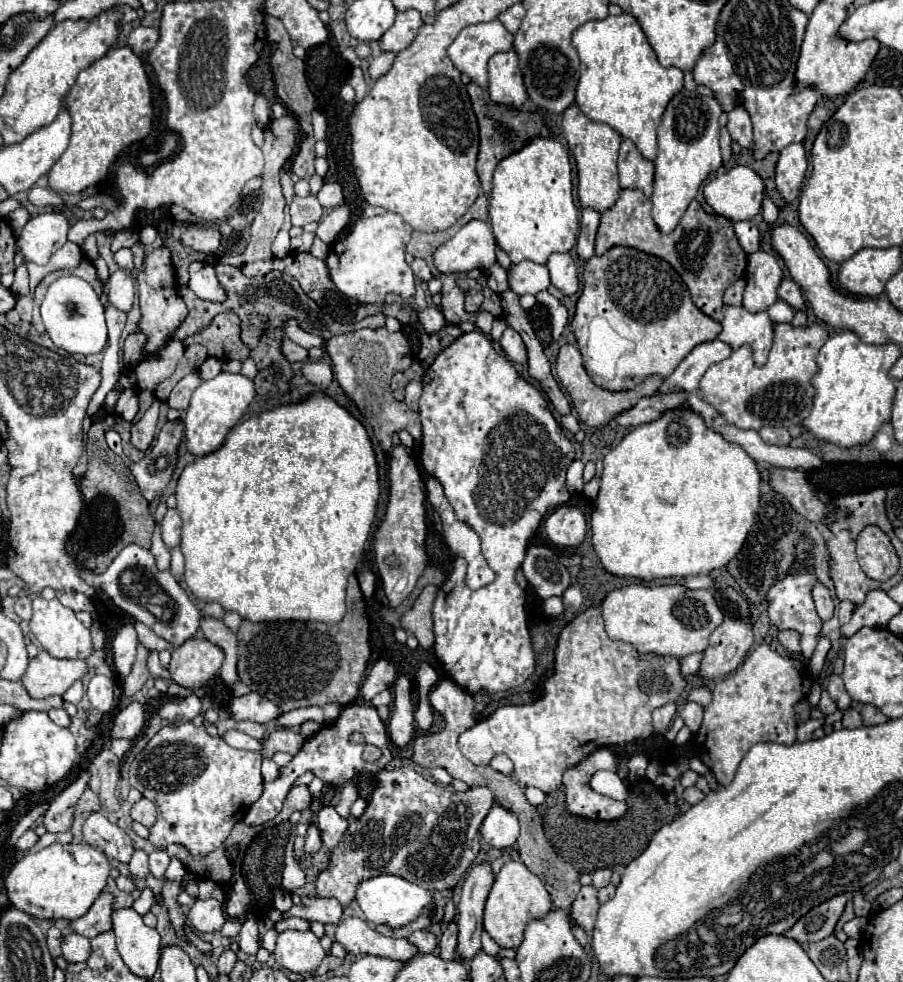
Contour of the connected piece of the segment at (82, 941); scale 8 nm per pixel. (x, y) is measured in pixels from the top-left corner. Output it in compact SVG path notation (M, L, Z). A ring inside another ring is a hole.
M80 934L64 936L62 956L66 962L84 962L90 956L90 940Z

